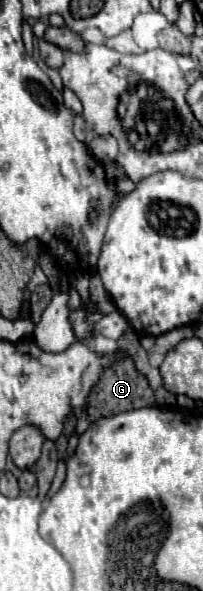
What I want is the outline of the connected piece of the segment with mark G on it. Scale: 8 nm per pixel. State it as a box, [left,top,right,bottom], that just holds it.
[87,358,155,422]

